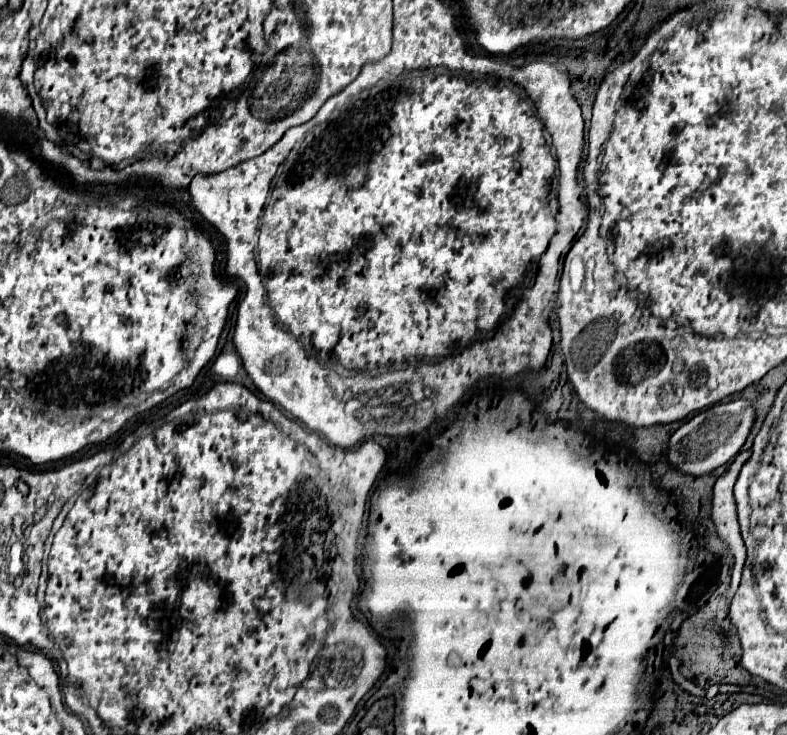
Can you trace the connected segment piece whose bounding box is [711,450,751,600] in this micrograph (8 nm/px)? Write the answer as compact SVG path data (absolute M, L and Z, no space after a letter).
M739 452L733 462L729 464L727 472L717 478L713 486L713 506L711 506L711 520L717 528L717 536L723 540L723 544L729 548L729 552L735 558L733 570L731 570L731 582L727 588L727 598L731 600L739 588L739 578L741 578L741 568L745 562L745 546L743 538L739 534L739 524L737 524L737 514L735 514L735 500L733 500L733 486L739 476L739 470L743 462L749 458L747 452Z

